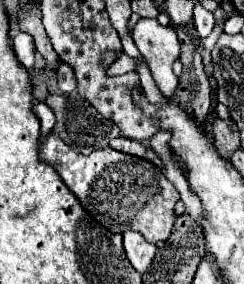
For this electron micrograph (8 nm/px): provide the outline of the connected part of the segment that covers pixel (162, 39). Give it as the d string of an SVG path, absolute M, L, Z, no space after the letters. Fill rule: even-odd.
M140 19L140 25L132 31L132 39L146 59L158 89L166 97L172 97L178 83L172 65L180 59L180 43L174 29L162 27L156 19Z

